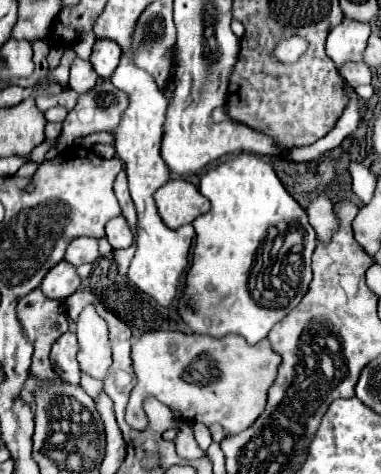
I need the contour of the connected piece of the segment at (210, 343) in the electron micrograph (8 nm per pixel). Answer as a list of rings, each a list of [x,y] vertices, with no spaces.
[[[151,330],[141,334],[141,338],[133,344],[131,350],[133,368],[137,374],[137,386],[131,390],[131,398],[125,410],[125,422],[135,430],[147,428],[147,414],[143,412],[143,400],[147,396],[155,396],[163,404],[167,404],[181,420],[195,420],[207,426],[221,424],[227,434],[239,434],[247,430],[265,410],[267,390],[275,382],[277,366],[281,364],[281,356],[271,350],[267,340],[251,346],[241,336],[225,336],[213,338],[203,334],[183,334],[173,330]]]

